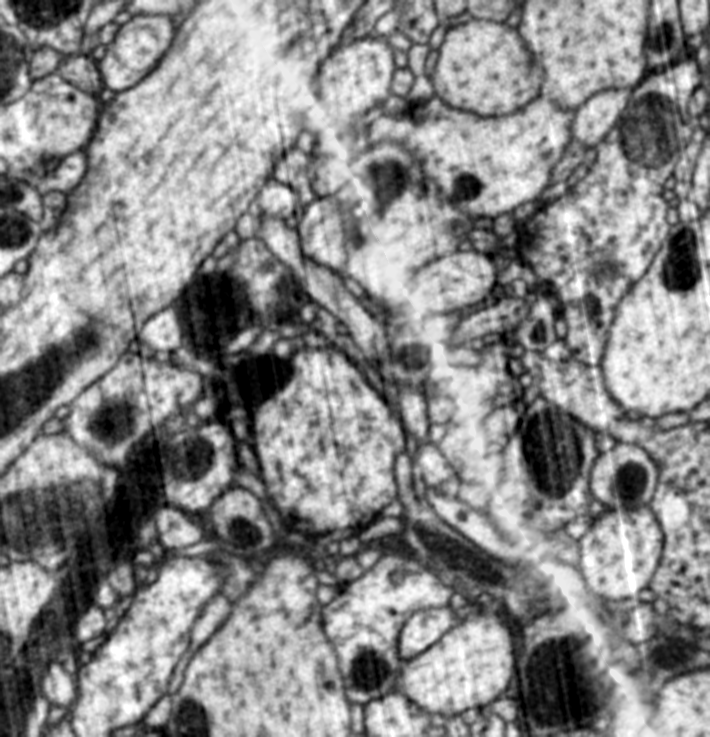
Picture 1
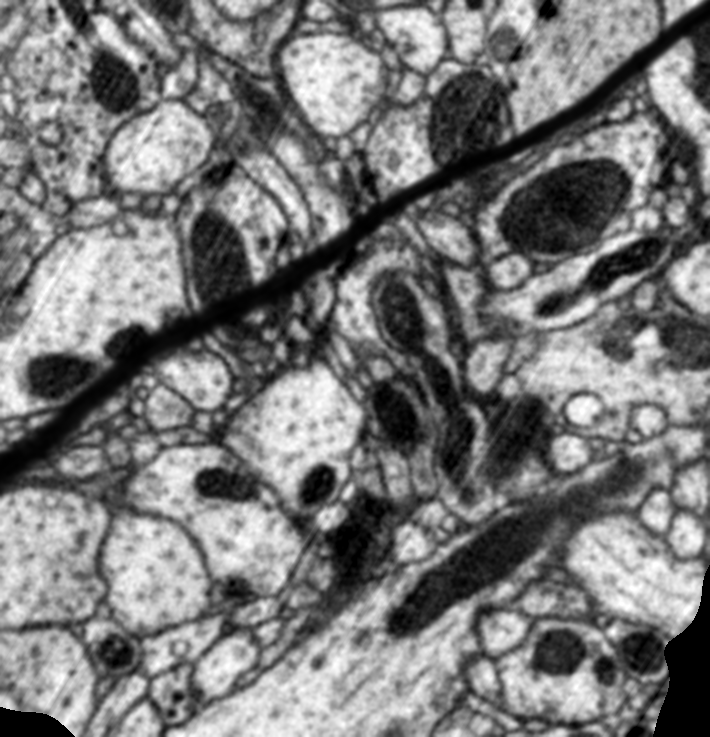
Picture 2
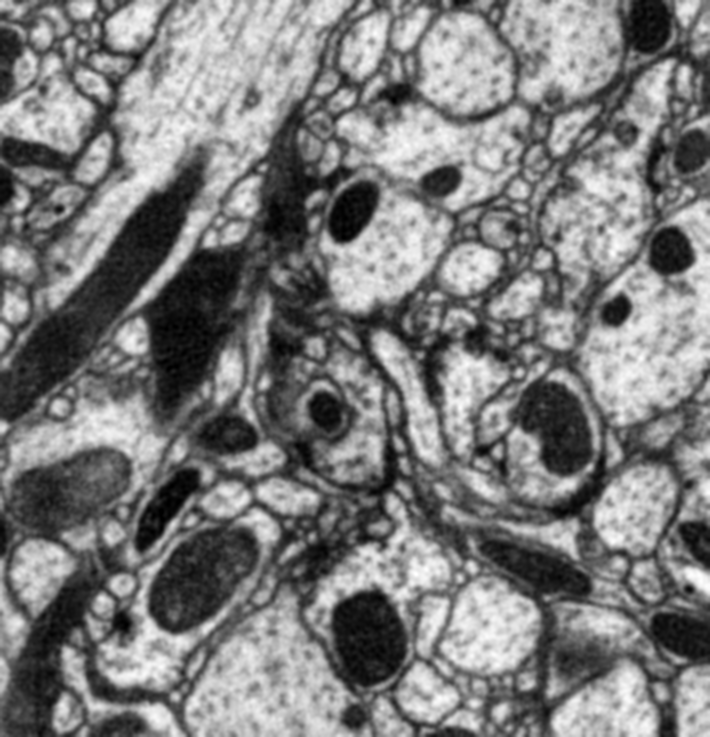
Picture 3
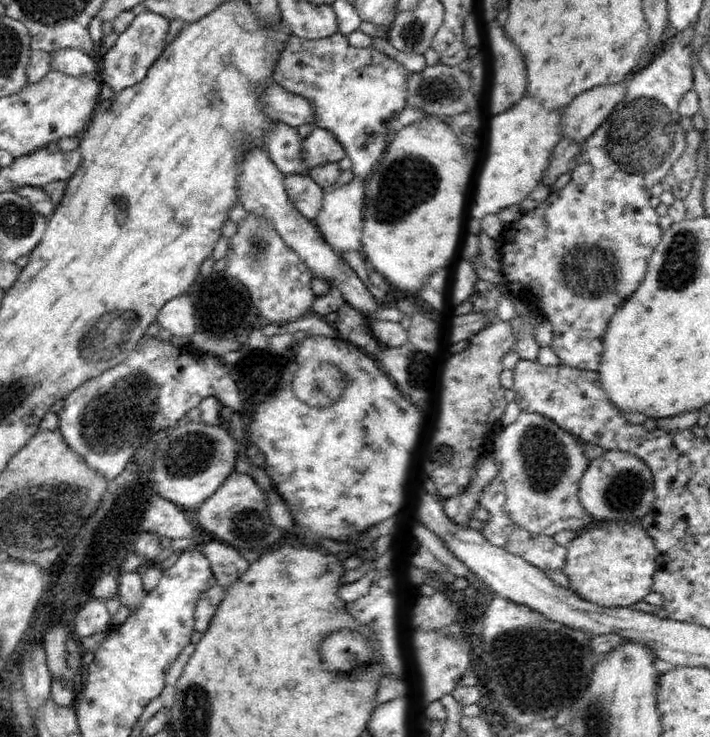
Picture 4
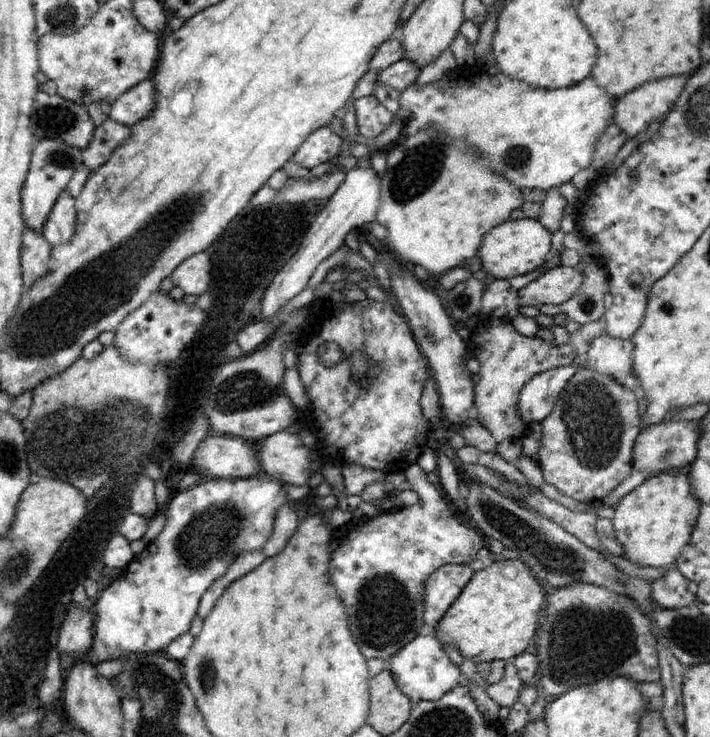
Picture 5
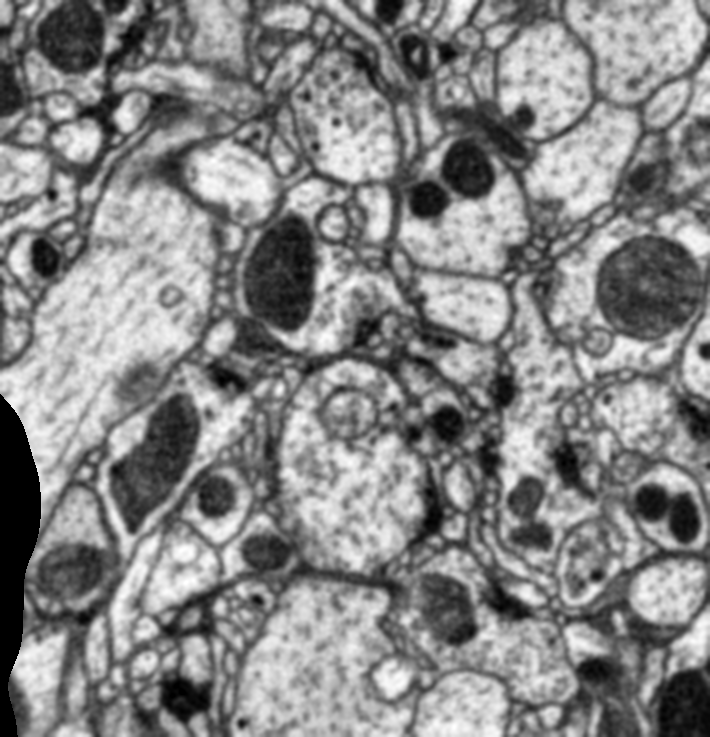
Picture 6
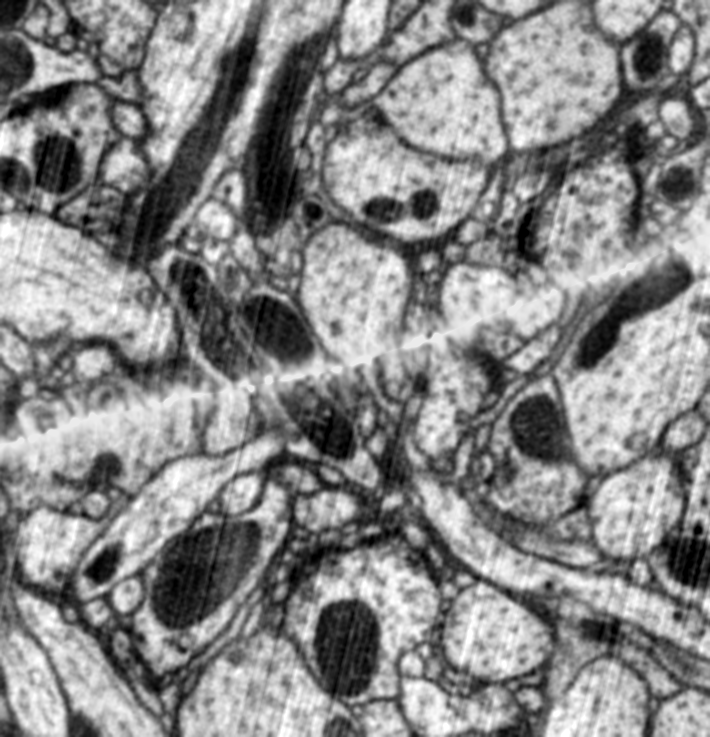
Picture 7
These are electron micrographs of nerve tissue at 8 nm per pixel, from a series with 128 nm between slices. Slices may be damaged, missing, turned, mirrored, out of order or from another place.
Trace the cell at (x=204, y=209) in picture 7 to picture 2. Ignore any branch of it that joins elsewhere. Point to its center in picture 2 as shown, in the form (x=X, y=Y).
(x=409, y=542)

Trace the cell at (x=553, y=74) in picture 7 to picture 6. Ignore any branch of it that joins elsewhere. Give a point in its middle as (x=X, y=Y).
(x=649, y=32)

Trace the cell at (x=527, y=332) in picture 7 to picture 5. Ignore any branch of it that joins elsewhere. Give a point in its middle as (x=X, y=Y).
(x=557, y=287)

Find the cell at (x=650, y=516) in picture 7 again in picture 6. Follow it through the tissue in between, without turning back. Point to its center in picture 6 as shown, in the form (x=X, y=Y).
(x=667, y=593)

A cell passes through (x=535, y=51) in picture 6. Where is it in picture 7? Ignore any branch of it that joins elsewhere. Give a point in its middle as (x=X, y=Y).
(x=442, y=104)

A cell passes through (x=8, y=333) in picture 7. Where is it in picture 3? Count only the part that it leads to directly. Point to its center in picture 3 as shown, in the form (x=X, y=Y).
(x=16, y=309)

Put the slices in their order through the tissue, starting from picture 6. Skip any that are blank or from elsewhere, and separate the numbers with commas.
6, 4, 1, 5, 3, 2, 7

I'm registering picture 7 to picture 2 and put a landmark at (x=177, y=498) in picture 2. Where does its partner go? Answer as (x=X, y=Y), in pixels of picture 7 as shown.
(x=454, y=177)

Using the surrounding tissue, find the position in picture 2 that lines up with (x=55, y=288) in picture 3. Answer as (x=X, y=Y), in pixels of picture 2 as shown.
(x=609, y=531)

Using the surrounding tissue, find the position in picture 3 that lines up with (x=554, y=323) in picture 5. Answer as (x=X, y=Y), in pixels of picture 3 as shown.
(x=514, y=338)

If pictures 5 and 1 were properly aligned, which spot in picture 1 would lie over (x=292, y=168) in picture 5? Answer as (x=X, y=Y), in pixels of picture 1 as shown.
(x=242, y=229)

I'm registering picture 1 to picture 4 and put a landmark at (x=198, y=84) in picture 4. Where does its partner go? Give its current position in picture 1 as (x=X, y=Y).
(x=192, y=90)

